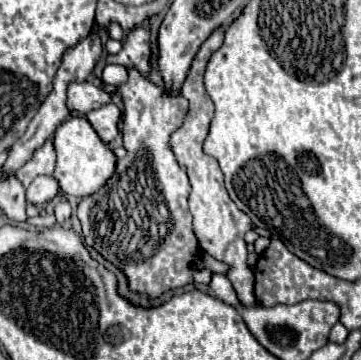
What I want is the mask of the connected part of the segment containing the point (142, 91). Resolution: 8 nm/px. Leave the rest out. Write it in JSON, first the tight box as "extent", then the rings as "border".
{"extent":[77,68,199,298],"border":[[[127,68],[127,70],[129,70],[129,80],[119,88],[125,104],[121,134],[123,134],[123,146],[127,150],[127,156],[117,162],[115,176],[111,176],[101,190],[81,200],[81,204],[77,206],[77,216],[83,226],[85,244],[93,246],[105,260],[121,268],[129,278],[131,290],[145,292],[149,298],[155,298],[171,288],[179,288],[193,282],[191,264],[199,254],[199,242],[193,234],[191,214],[187,208],[187,196],[191,186],[187,174],[181,172],[169,148],[169,136],[181,126],[189,102],[185,100],[185,96],[181,94],[175,96],[165,86],[153,84],[137,68]]]}

